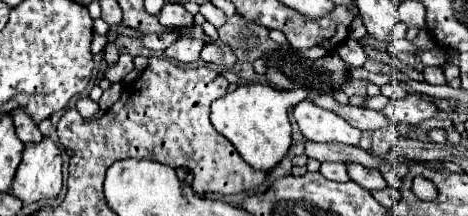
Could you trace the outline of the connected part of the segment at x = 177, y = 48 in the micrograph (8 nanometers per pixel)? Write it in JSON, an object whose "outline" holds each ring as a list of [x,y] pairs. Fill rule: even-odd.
{"outline":[[[181,36],[179,40],[175,40],[167,50],[167,58],[179,60],[179,62],[195,62],[199,58],[201,48],[205,46],[203,40],[197,38],[189,38],[189,36]]]}

